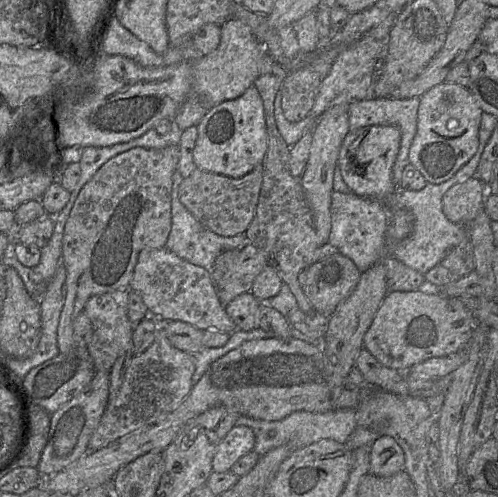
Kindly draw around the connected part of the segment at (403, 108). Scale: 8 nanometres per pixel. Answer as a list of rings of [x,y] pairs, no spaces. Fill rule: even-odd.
[[[418,96],[403,99],[370,97],[348,103],[350,130],[371,125],[393,125],[400,129],[400,147],[393,166],[393,177],[394,181],[398,183],[398,191],[404,168],[410,163],[409,153],[417,132],[419,104],[420,97]]]

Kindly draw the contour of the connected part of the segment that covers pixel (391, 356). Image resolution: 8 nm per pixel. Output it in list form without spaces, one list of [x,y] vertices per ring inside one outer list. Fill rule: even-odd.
[[[428,286],[410,292],[389,292],[365,333],[363,349],[382,365],[407,372],[412,366],[433,357],[462,350],[469,342],[476,320],[459,297],[449,297]]]

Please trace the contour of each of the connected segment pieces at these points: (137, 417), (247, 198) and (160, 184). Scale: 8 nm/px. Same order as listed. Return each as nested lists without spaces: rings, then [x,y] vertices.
[[[162,326],[157,331],[153,343],[143,353],[132,357],[124,380],[114,399],[109,399],[100,422],[90,437],[88,450],[96,451],[107,447],[118,439],[142,428],[148,427],[171,413],[189,395],[195,371],[194,354],[181,351],[171,345]]]
[[[263,164],[240,178],[203,171],[196,168],[183,178],[178,190],[180,202],[205,227],[222,236],[244,233],[254,218],[263,182]]]
[[[177,145],[161,149],[135,147],[103,164],[80,190],[64,227],[62,259],[66,269],[66,296],[57,330],[59,353],[74,346],[73,323],[87,301],[99,294],[129,290],[139,253],[144,249],[165,247],[171,231],[172,176],[177,169],[180,149]]]

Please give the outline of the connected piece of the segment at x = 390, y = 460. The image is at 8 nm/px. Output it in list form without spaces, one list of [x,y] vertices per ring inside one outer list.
[[[380,435],[368,448],[370,474],[389,477],[404,471],[404,452],[391,436]]]

